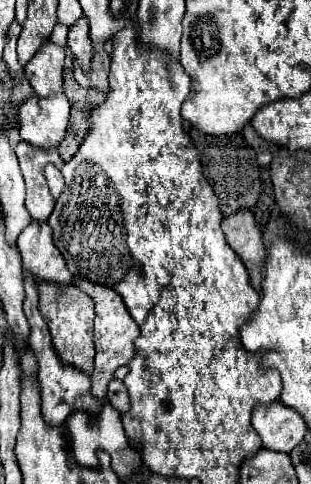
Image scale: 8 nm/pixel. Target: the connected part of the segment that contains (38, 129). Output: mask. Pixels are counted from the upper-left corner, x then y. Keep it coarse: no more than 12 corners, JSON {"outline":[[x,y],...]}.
{"outline":[[33,94],[19,106],[25,142],[61,144],[69,118],[65,94]]}

